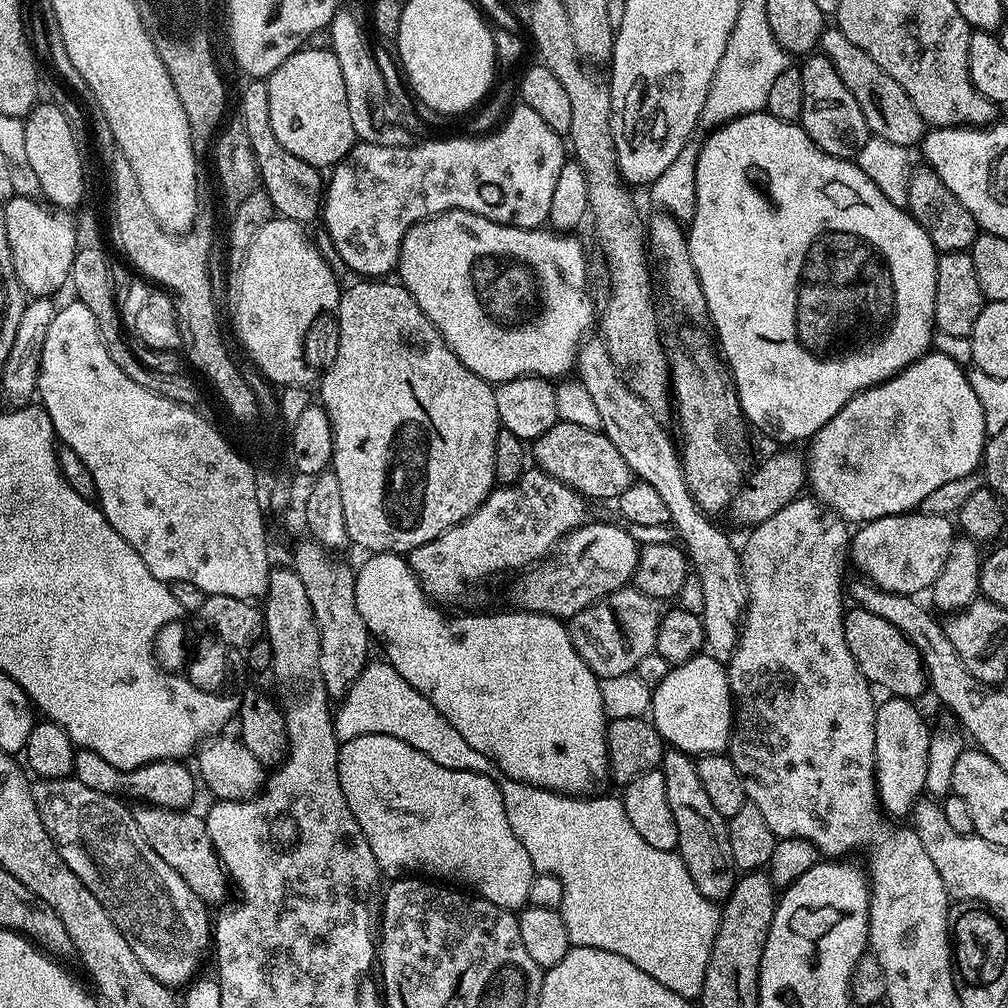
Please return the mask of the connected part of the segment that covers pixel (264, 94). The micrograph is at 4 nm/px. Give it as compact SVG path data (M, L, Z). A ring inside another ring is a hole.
M252 78L240 92L240 112L238 118L246 126L246 134L250 134L250 146L254 146L254 158L257 159L261 174L262 189L270 196L275 211L283 219L296 220L308 226L312 219L319 217L324 202L325 181L321 169L310 162L302 162L302 158L294 158L278 138L274 138L274 126L270 126L270 98L268 82L264 78Z

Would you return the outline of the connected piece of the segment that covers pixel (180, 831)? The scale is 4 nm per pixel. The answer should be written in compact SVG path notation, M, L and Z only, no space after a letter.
M137 803L135 807L132 808L132 817L134 818L134 822L138 826L138 830L142 834L142 838L146 838L146 842L150 846L150 850L154 850L154 854L158 854L158 858L162 858L162 862L166 862L166 866L170 866L170 870L174 870L179 874L182 878L182 882L186 882L186 886L190 886L190 890L194 890L194 894L198 897L199 900L203 900L205 905L213 906L212 904L216 904L215 906L220 906L225 903L226 897L224 895L227 892L230 892L230 881L224 871L224 868L220 864L220 859L216 857L216 851L214 850L214 844L210 842L210 830L206 830L206 822L204 821L204 816L198 814L195 816L195 811L185 810L179 812L178 810L170 810L169 808L155 808L152 804L141 804Z

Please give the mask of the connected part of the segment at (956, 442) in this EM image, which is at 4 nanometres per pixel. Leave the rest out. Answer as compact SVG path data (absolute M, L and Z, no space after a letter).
M936 351L925 352L898 375L850 398L850 402L807 441L807 487L815 499L827 504L849 525L859 526L868 520L900 516L919 509L938 486L946 486L946 482L954 482L954 478L973 475L981 467L984 441L988 436L982 402L978 402L978 394L974 394L970 386L966 368L954 357Z

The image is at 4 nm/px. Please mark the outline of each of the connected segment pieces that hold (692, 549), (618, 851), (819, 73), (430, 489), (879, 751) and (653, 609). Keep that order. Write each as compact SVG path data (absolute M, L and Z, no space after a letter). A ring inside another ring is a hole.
M585 339L584 343L580 345L574 370L578 375L580 384L586 386L590 398L594 398L594 406L598 409L598 418L600 419L599 431L603 432L606 438L610 438L610 442L614 442L614 447L618 449L618 454L622 454L626 466L630 466L633 477L639 483L654 486L655 492L662 497L666 510L670 510L671 527L679 541L680 538L682 540L680 542L687 555L691 571L702 582L702 614L700 619L704 621L704 643L712 657L726 662L732 657L736 641L740 639L740 629L748 606L748 591L742 574L742 562L737 545L732 545L731 538L718 525L711 524L708 521L711 519L701 512L699 506L694 502L694 498L686 486L686 478L680 465L680 453L677 445L674 443L673 437L671 440L667 430L660 425L663 424L661 417L654 415L646 406L646 402L642 398L638 398L638 394L634 394L634 390L624 379L621 369L610 358L603 339L592 339Z
M383 658L373 659L365 666L358 674L356 681L347 688L339 704L340 709L337 707L334 712L337 740L343 742L350 738L358 738L362 734L386 734L414 746L414 750L422 750L422 754L426 754L426 758L434 758L434 762L438 762L438 766L446 766L450 770L477 772L490 777L496 783L502 794L502 802L506 806L506 822L510 822L510 830L514 830L514 838L518 838L518 842L522 842L526 854L530 854L533 873L550 874L554 878L558 878L558 882L562 882L562 906L558 911L562 922L566 922L566 934L570 934L570 942L573 946L610 950L610 954L622 954L622 958L626 958L626 962L634 962L634 966L638 966L638 970L650 974L650 978L654 978L654 982L662 982L662 986L666 986L666 990L674 990L674 994L684 996L690 1002L699 997L704 985L710 950L714 946L714 934L718 930L720 908L713 901L707 900L698 890L698 886L694 886L694 878L690 878L690 870L686 870L679 852L654 850L654 846L650 846L639 836L638 830L634 830L634 825L630 823L630 818L626 818L626 806L619 795L563 796L560 792L551 792L545 788L539 788L526 782L518 782L514 778L504 776L502 770L498 770L496 763L490 758L486 758L486 754L478 754L478 750L474 750L474 746L470 746L470 742L466 742L466 738L462 738L462 734L458 734L458 730L454 730L454 726L450 726L450 722L446 722L446 718L442 718L442 714L438 714L438 710L434 710L434 706L430 706L430 702L426 698L422 698L422 694L418 694L418 690L414 690L414 686L410 686L410 682L406 682L406 678L402 678L402 674L398 674L398 670L394 670L394 666L390 666L388 661Z
M822 54L809 55L799 69L802 74L802 114L799 123L808 137L822 150L826 150L826 154L852 160L862 146L866 146L870 135L866 118L858 102L854 102L854 94L850 94L850 90L846 90L846 82L838 78L834 62Z
M360 278L355 281L357 284L347 285L346 290L340 293L340 307L338 309L338 317L340 316L340 333L336 336L336 353L332 356L332 365L324 372L324 377L320 380L320 400L324 412L330 418L332 423L332 463L331 471L336 473L338 478L339 489L342 494L342 507L345 514L346 530L348 531L349 541L353 545L355 543L360 548L365 548L365 553L375 554L377 552L395 552L397 554L406 554L410 550L414 550L418 546L422 546L426 542L430 542L434 538L438 538L438 534L442 534L446 530L450 530L450 526L454 526L458 522L462 522L466 518L470 518L470 514L474 514L478 510L478 506L482 506L482 502L492 492L494 485L497 483L496 471L494 470L494 442L496 436L500 432L500 419L498 418L498 405L494 403L496 390L487 380L483 380L478 374L474 374L474 370L470 370L462 361L456 357L454 350L442 338L442 334L432 325L430 318L426 318L426 314L422 314L422 310L418 306L418 302L414 302L414 298L405 290L404 285L399 282L387 284L389 281L384 278Z
M889 695L876 705L874 754L876 755L876 798L889 817L907 817L925 791L927 754L932 736L923 716L911 699Z
M635 586L620 588L601 598L567 621L566 627L574 650L590 666L597 678L618 678L618 674L635 672L646 654L656 651L658 626L662 615L661 601L652 600Z

